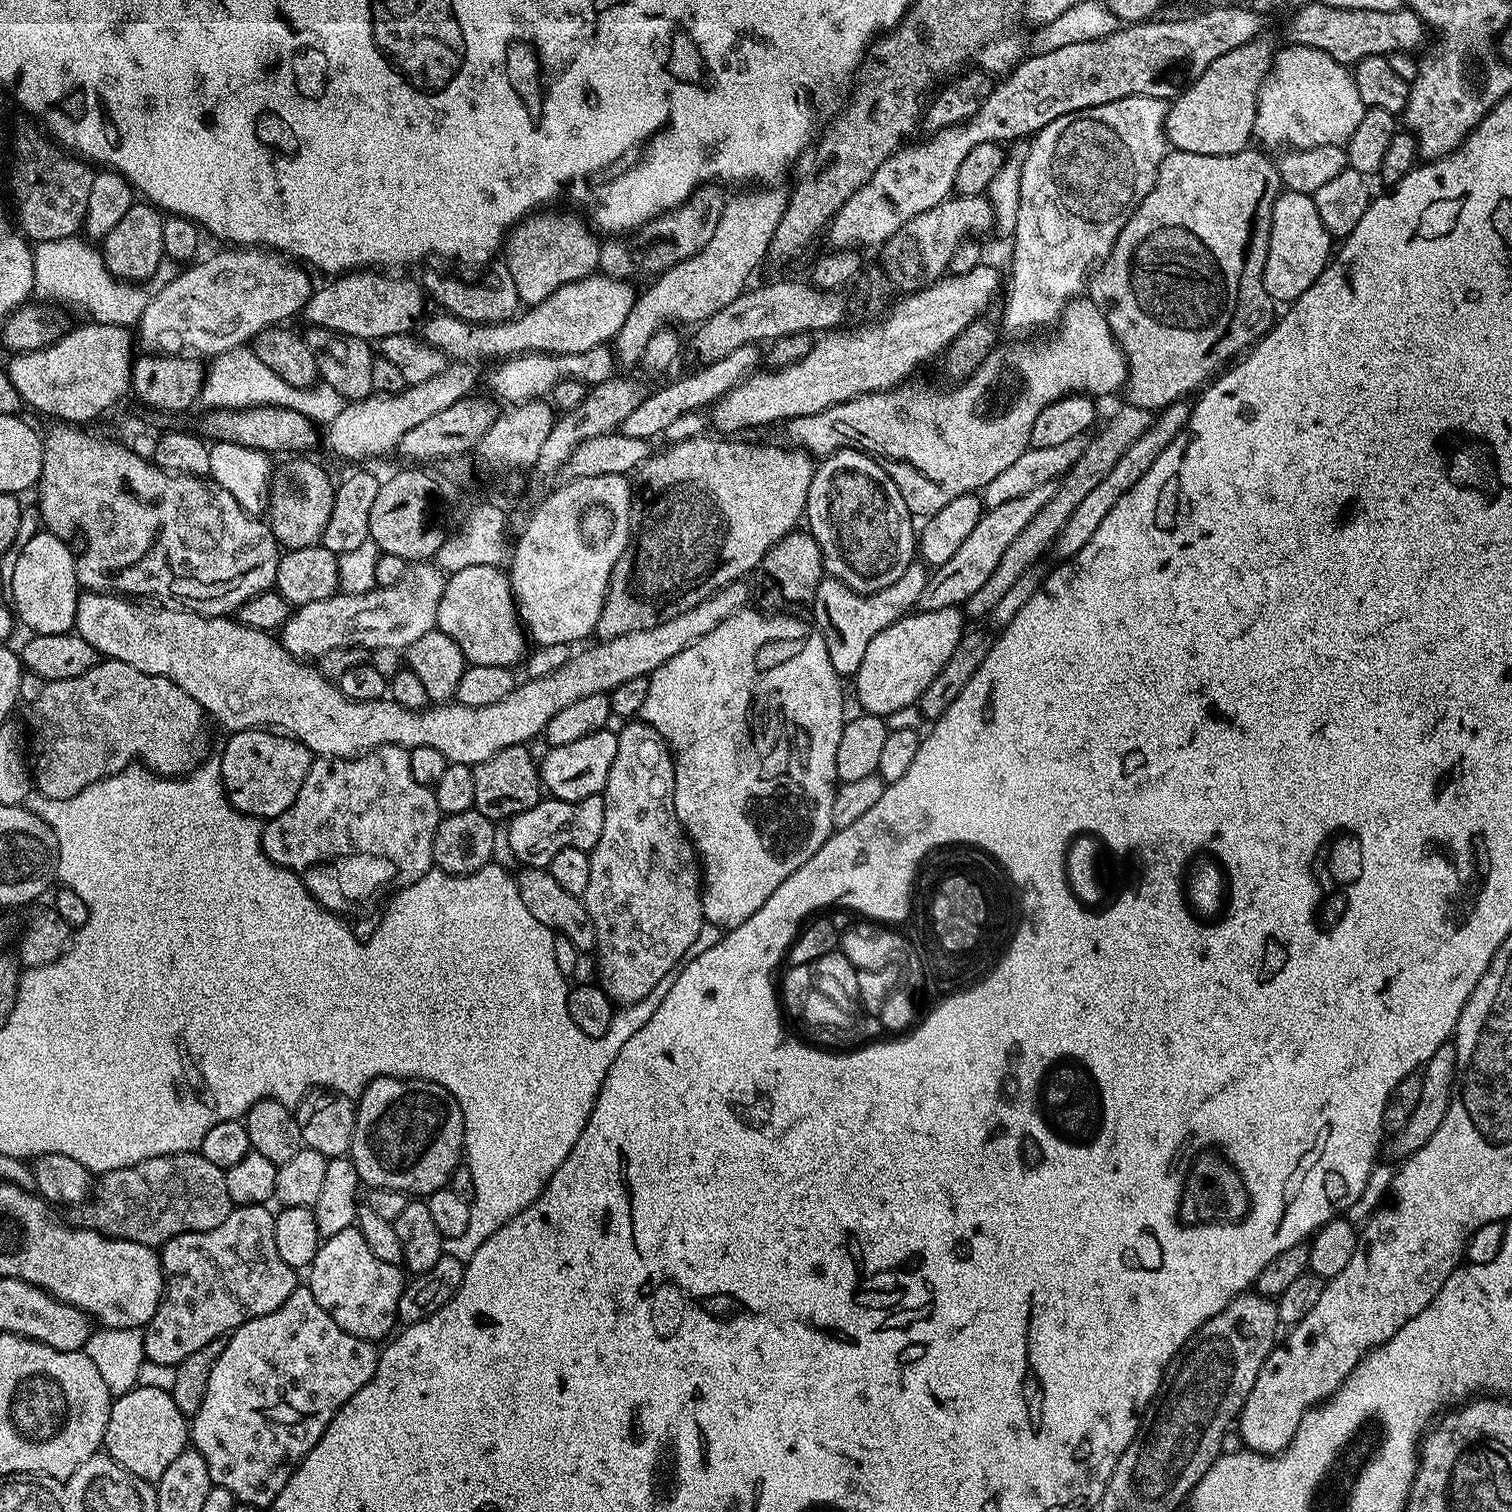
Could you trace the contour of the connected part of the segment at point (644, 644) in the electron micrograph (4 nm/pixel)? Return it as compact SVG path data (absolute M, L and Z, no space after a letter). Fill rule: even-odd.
M743 579L735 580L725 588L719 588L712 596L708 596L698 606L678 614L678 618L670 618L662 626L634 630L630 634L622 634L613 640L596 642L593 648L573 655L558 670L546 676L528 678L517 683L512 693L502 702L493 702L490 706L466 706L455 702L440 702L435 706L421 708L419 712L404 708L391 698L358 702L346 698L339 687L320 673L319 667L310 665L303 659L289 654L284 645L271 632L263 632L240 623L239 619L228 616L203 616L200 612L190 612L179 606L165 606L160 602L141 602L124 594L97 594L91 590L79 593L77 602L76 635L86 638L90 646L100 653L101 657L126 662L126 666L134 666L134 670L142 670L142 674L154 674L174 682L198 706L204 708L209 717L212 716L228 728L229 733L241 732L247 728L267 728L279 730L293 740L302 742L320 758L355 758L373 748L384 744L402 746L409 750L418 746L434 746L450 764L466 764L475 766L486 762L498 750L506 750L510 746L527 745L528 740L539 737L544 728L558 714L558 710L566 710L574 702L582 698L590 698L590 694L608 694L612 689L622 686L639 676L651 676L662 662L670 662L674 654L686 650L702 634L710 634L718 622L726 622L735 612L749 603L748 588Z

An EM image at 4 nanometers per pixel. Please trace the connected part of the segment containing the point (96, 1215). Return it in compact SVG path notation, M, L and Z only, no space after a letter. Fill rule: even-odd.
M199 1151L179 1152L146 1158L126 1168L110 1170L95 1181L92 1194L75 1209L75 1223L82 1228L93 1228L104 1236L114 1240L129 1240L146 1245L147 1248L159 1249L170 1238L183 1232L209 1232L214 1226L222 1226L233 1210L230 1190L226 1190L225 1169L206 1162Z

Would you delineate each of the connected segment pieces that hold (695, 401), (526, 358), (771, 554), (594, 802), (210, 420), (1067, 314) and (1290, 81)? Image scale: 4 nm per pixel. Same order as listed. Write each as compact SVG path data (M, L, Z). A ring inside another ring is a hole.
M756 344L738 346L730 350L730 354L726 354L721 360L697 367L698 370L693 376L684 376L681 380L676 380L673 384L650 393L649 396L647 393L638 402L638 406L634 406L630 414L626 414L626 418L619 426L619 431L630 438L642 438L647 441L651 441L652 436L663 437L666 426L670 426L670 422L682 418L682 414L687 412L704 410L715 405L716 401L721 400L731 388L738 386L757 371L759 364L756 363L760 360L758 349Z
M604 346L569 356L521 354L496 366L501 366L501 368L493 370L488 384L492 387L493 394L491 393L491 395L497 401L505 400L505 405L515 406L525 404L528 400L539 400L547 397L562 380L578 380L581 384L589 386L606 382L613 375L612 364L614 365L613 353Z
M793 530L785 534L762 558L758 569L760 576L759 607L768 614L792 614L796 608L807 609L811 605L820 581L826 573L822 562L822 550L807 530Z
M603 795L566 802L555 798L541 799L530 810L512 817L506 824L506 835L513 857L529 868L547 868L558 850L577 848L591 853L602 838L602 826L606 823L606 806Z
M253 406L251 408L217 408L203 413L199 431L209 441L237 444L247 448L256 448L260 452L277 454L276 452L292 452L288 454L304 454L307 448L316 444L317 425L308 416L298 414L289 408L269 408Z
M1077 298L1068 303L1058 323L1055 325L1052 337L1048 344L1032 344L1022 342L1022 358L1018 360L1018 372L1024 378L1024 386L1018 386L1008 396L1002 396L1004 400L894 400L891 390L882 392L867 392L861 396L855 396L853 400L847 400L841 404L832 405L818 414L799 416L787 421L788 436L793 440L797 449L803 450L813 457L823 458L842 448L859 448L862 442L858 438L868 436L872 440L878 440L886 452L904 456L918 464L928 476L934 480L946 484L944 498L938 498L938 490L934 484L928 482L928 500L908 500L908 511L916 518L927 518L938 514L942 506L954 502L954 498L976 494L983 490L988 483L1006 470L1008 466L1017 461L1018 456L1025 452L1031 445L1034 422L1038 414L1046 410L1048 404L1055 400L1061 400L1064 396L1084 394L1101 398L1108 396L1125 387L1128 383L1128 363L1120 343L1114 338L1102 310L1090 298Z
M1294 43L1287 47L1273 55L1272 69L1260 87L1255 139L1279 150L1347 145L1365 110L1355 75L1322 50Z

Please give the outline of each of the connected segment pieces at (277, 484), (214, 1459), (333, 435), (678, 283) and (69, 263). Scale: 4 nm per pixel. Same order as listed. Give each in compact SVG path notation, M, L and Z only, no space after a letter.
M292 458L289 464L275 469L272 486L268 490L268 507L266 509L266 523L271 528L274 538L281 549L305 548L320 543L322 534L326 530L326 522L330 522L330 510L334 506L336 490L333 480L308 458Z
M306 1286L296 1287L290 1294L290 1298L286 1298L286 1302L278 1306L278 1310L270 1314L262 1314L262 1318L254 1318L232 1331L224 1340L224 1349L222 1354L218 1354L218 1362L214 1362L214 1370L210 1370L210 1382L206 1382L206 1398L202 1398L202 1406L190 1420L191 1447L200 1452L202 1458L206 1458L206 1466L213 1485L222 1490L230 1490L230 1494L234 1494L234 1498L239 1503L249 1504L257 1510L268 1509L274 1502L274 1498L282 1494L282 1486L290 1482L296 1467L320 1441L326 1426L334 1418L334 1414L351 1396L358 1394L358 1390L362 1390L366 1382L370 1382L378 1359L377 1349L372 1348L375 1347L369 1341L354 1338L354 1334L346 1334L346 1330L342 1330L342 1326L338 1326L338 1322L334 1322L334 1318L330 1318L330 1314L326 1314L326 1310L318 1306L318 1302L314 1302L314 1294Z
M456 362L442 374L430 378L430 382L413 384L392 395L373 394L365 400L345 403L342 414L326 426L329 450L344 460L368 460L371 456L384 456L388 451L392 452L408 430L421 425L438 411L453 406L473 391L471 388L476 376L472 368L471 363Z
M780 186L757 188L760 188L757 192L744 192L733 200L731 197L718 218L718 226L714 226L710 242L706 242L706 246L702 246L702 250L689 260L678 262L659 273L654 280L656 284L637 299L614 341L614 356L619 363L621 360L624 364L639 365L646 342L650 342L660 328L699 325L718 314L718 310L730 306L730 302L745 291L747 284L744 283L751 278L752 271L760 263L765 263L770 238L774 238L774 230L778 230L778 222L782 220L789 197L789 193L783 192Z
M79 235L57 240L41 240L34 248L34 278L36 279L35 291L44 296L53 296L60 304L69 304L80 312L85 312L89 321L98 324L113 324L119 328L131 329L139 325L140 315L148 305L148 292L136 292L139 283L121 282L110 274L103 255L98 251L95 243L81 238Z

